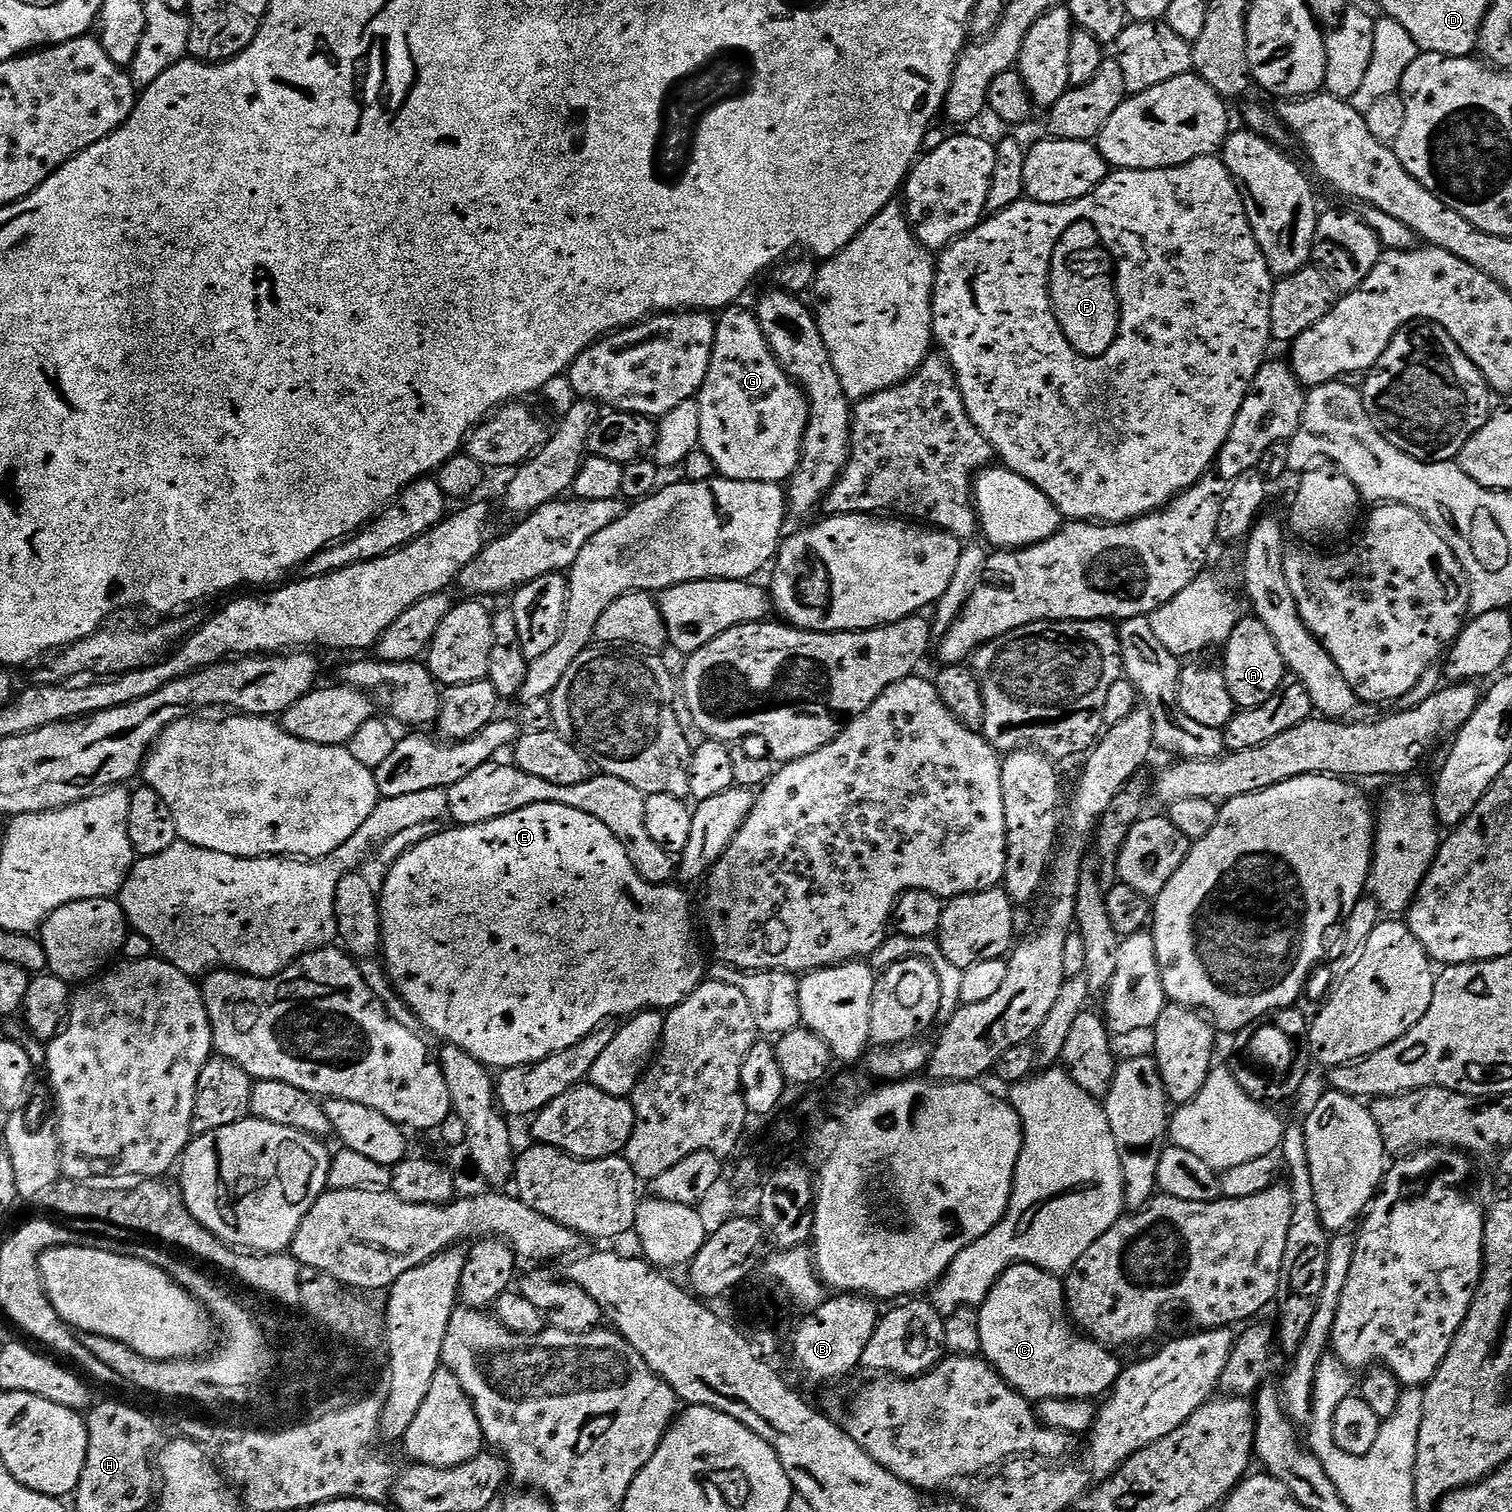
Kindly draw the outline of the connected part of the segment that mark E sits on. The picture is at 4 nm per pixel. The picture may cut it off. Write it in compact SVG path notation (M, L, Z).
M531 804L522 810L514 810L514 814L506 814L502 818L494 818L481 824L461 824L451 827L446 829L445 832L438 833L437 836L436 833L429 834L425 840L419 840L413 848L407 848L402 855L395 857L391 861L392 869L389 870L388 877L384 880L384 888L382 884L378 892L380 897L380 925L382 926L382 963L388 969L388 976L392 980L392 985L399 990L401 1001L405 1005L408 1003L409 1010L434 1035L441 1036L441 1041L444 1044L454 1044L466 1050L468 1054L478 1058L492 1070L533 1064L550 1054L558 1054L558 1050L566 1050L566 1046L574 1046L574 1042L582 1042L582 1038L589 1036L599 1024L616 1018L612 1016L631 1018L636 1013L645 1010L667 1010L673 1008L676 1004L680 1004L692 993L692 989L696 987L701 979L700 967L703 966L704 960L700 957L700 948L696 945L695 934L692 933L692 904L688 901L687 894L671 892L671 887L651 884L643 880L638 874L638 870L634 870L634 866L630 862L630 854L626 854L626 846L622 846L622 842L618 842L618 838L614 838L614 834L610 834L610 830L606 826L602 826L602 822L598 822L598 818L594 818L582 810L574 810L570 806L562 806L561 804Z

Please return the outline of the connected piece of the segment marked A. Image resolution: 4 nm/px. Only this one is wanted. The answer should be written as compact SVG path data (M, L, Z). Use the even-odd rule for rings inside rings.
M1245 615L1233 628L1227 641L1222 645L1224 664L1222 671L1226 678L1226 687L1230 689L1230 698L1234 698L1237 709L1257 708L1266 702L1266 698L1276 695L1276 691L1286 683L1286 669L1282 653L1274 642L1274 637L1255 615Z

